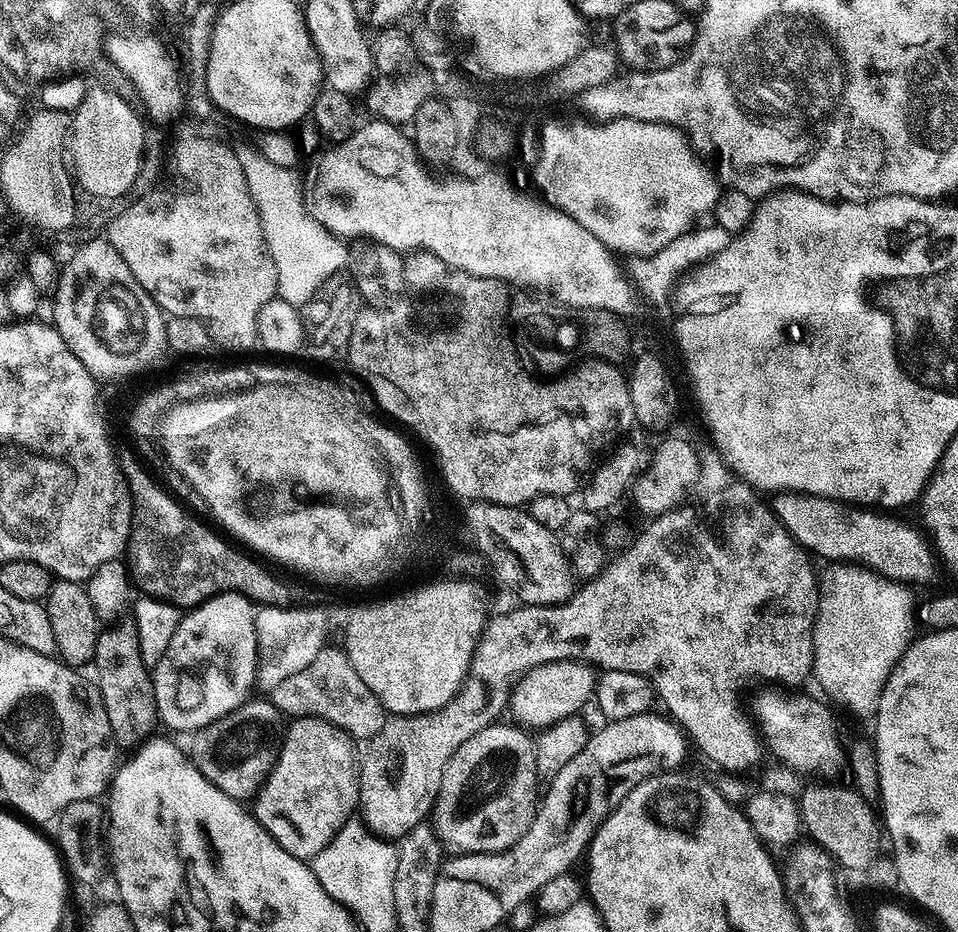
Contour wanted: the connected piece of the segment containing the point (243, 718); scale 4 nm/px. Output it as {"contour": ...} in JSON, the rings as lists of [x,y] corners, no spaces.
{"contour":[[[249,699],[241,708],[199,728],[190,736],[194,766],[210,783],[218,786],[218,790],[241,802],[251,801],[260,791],[280,752],[282,739],[279,710],[268,700],[256,699]]]}

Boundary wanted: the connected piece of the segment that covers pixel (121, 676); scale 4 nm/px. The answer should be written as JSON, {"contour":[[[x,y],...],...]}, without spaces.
{"contour":[[[117,619],[101,627],[96,639],[95,687],[100,689],[100,697],[110,718],[110,730],[121,749],[133,749],[145,738],[153,735],[152,727],[158,724],[155,704],[153,673],[140,649],[140,635],[135,619]]]}

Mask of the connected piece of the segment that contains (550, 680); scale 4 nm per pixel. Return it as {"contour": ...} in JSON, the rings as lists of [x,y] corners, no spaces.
{"contour":[[[581,659],[551,660],[549,664],[539,664],[534,670],[524,673],[512,685],[511,719],[516,721],[517,718],[522,718],[522,726],[525,729],[543,730],[562,718],[577,715],[581,711],[579,708],[586,707],[593,699],[597,679],[597,669]]]}

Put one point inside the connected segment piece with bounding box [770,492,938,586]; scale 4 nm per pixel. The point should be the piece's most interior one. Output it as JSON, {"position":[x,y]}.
{"position":[832,529]}

